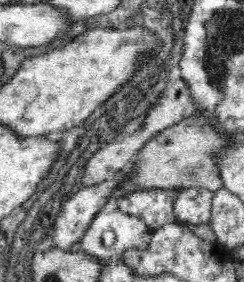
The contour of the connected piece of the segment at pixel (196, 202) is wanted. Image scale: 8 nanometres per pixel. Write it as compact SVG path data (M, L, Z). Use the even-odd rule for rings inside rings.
M190 186L179 189L172 206L175 222L188 227L210 225L213 194L207 187Z

